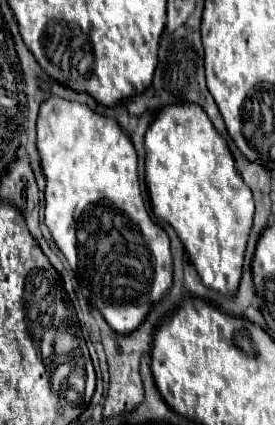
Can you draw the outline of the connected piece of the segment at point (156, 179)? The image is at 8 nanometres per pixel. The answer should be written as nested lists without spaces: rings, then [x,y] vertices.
[[[172,105],[164,111],[160,111],[156,115],[156,121],[150,125],[148,133],[146,133],[146,185],[148,185],[148,193],[150,193],[150,205],[152,205],[152,213],[158,217],[158,219],[164,219],[168,221],[176,235],[180,237],[188,257],[190,257],[190,263],[196,267],[200,279],[204,281],[204,285],[208,289],[214,289],[226,297],[234,297],[234,293],[238,291],[238,285],[240,285],[240,279],[242,279],[242,263],[244,263],[244,251],[246,251],[246,243],[248,243],[248,235],[250,235],[250,229],[252,229],[252,219],[254,219],[254,199],[252,199],[252,191],[244,185],[244,181],[240,181],[240,175],[236,173],[236,167],[234,167],[234,161],[232,161],[232,153],[228,149],[228,143],[220,137],[220,133],[214,129],[212,121],[208,119],[208,115],[198,107],[198,105]]]

